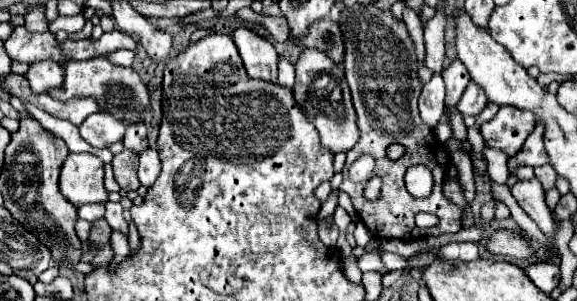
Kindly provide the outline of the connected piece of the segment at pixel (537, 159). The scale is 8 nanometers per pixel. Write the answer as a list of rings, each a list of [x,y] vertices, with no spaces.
[[[540,121],[540,125],[536,125],[532,135],[526,139],[522,151],[516,153],[508,161],[508,167],[510,167],[510,173],[514,175],[514,169],[518,165],[536,167],[536,165],[546,165],[546,163],[548,163],[548,155],[546,155],[546,149],[544,149],[544,123]]]

